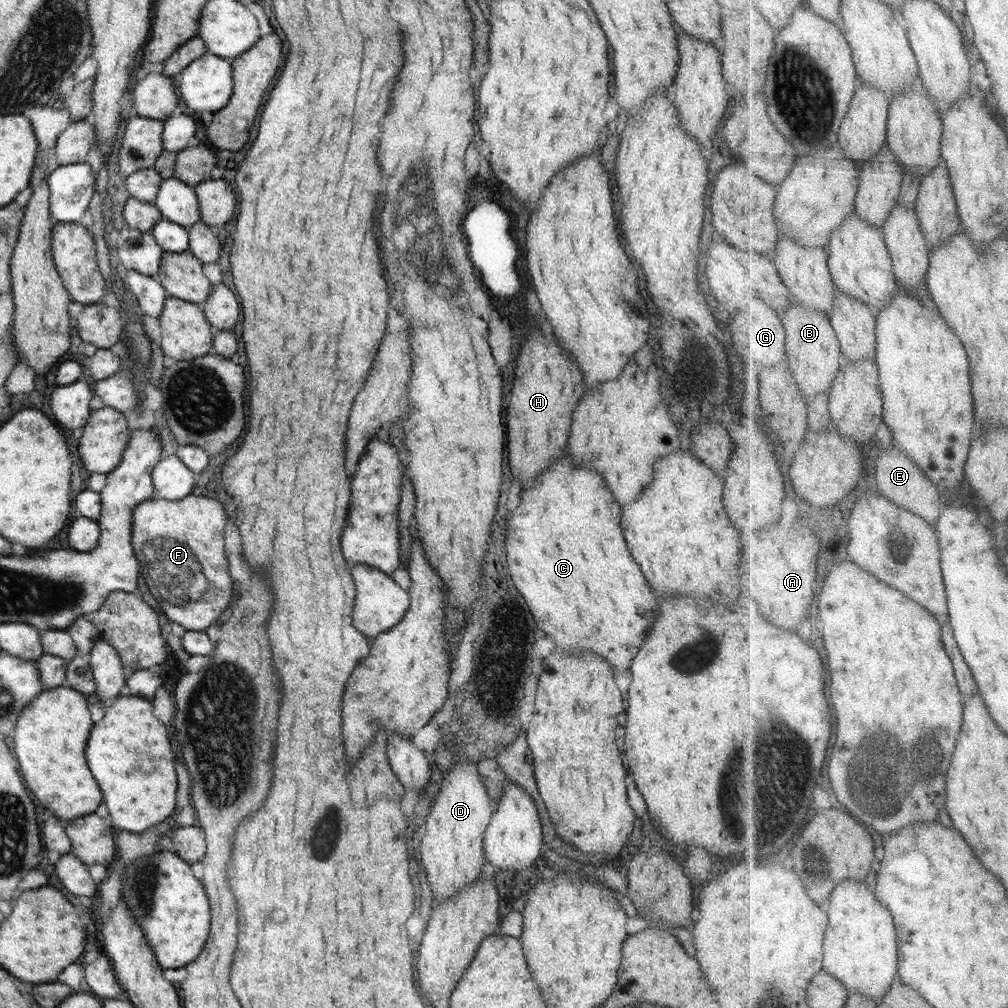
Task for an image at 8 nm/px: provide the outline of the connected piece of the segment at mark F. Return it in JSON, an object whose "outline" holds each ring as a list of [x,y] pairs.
{"outline":[[[192,494],[173,501],[152,498],[138,503],[132,510],[131,543],[141,566],[137,592],[157,612],[160,629],[163,629],[168,621],[177,622],[185,628],[181,644],[184,650],[193,656],[206,656],[213,652],[214,646],[205,631],[211,624],[215,624],[232,600],[232,577],[228,571],[224,547],[227,520],[226,510],[222,508],[220,501]]]}

